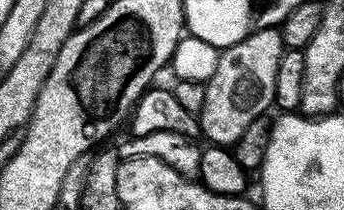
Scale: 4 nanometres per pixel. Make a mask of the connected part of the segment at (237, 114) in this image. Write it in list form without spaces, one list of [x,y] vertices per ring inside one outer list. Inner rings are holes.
[[[280,29],[257,30],[254,34],[248,34],[246,33],[244,37],[237,40],[242,40],[242,42],[234,41],[218,53],[219,70],[215,70],[212,76],[209,77],[208,82],[211,84],[211,88],[203,88],[203,96],[215,94],[217,100],[227,102],[225,116],[219,122],[211,122],[211,126],[199,124],[200,133],[214,146],[236,147],[238,139],[243,137],[250,121],[262,117],[266,113],[265,109],[269,105],[272,107],[277,97],[277,69],[283,53]],[[209,128],[219,128],[219,132],[215,134]]]

